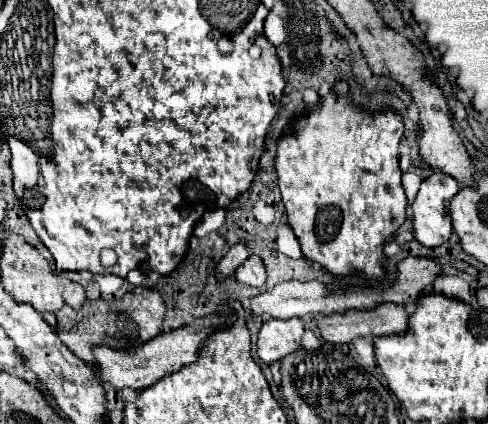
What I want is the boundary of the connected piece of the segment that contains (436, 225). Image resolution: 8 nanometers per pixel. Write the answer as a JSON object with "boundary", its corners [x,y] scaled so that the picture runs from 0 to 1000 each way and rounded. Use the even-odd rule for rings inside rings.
{"boundary":[[[891,406],[867,425],[859,458],[846,476],[846,557],[867,580],[900,580],[924,557],[924,514],[916,486],[941,453],[941,429],[912,410]]]}

